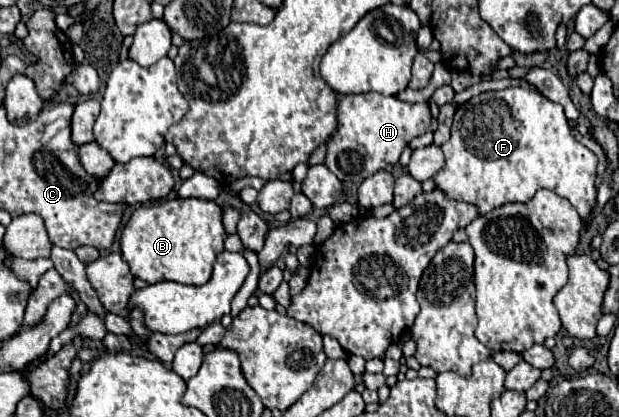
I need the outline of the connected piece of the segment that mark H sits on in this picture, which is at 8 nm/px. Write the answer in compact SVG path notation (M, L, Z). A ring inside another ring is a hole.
M377 92L343 96L337 110L337 134L327 146L325 166L343 182L363 182L379 170L395 166L409 142L429 130L431 112L429 104L411 104L393 96L381 96Z

